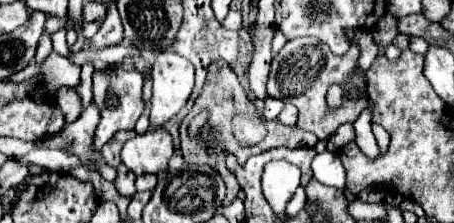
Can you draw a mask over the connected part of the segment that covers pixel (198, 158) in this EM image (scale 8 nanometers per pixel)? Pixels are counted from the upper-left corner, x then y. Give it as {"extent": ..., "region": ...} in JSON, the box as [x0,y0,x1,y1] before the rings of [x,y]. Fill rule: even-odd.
{"extent":[180,60,318,206],"region":[[[224,60],[212,62],[212,66],[208,66],[208,78],[206,78],[202,94],[196,98],[192,109],[180,125],[180,149],[184,160],[188,164],[208,164],[208,166],[212,166],[212,170],[216,170],[218,174],[224,176],[224,180],[226,180],[224,182],[226,184],[226,200],[224,200],[224,204],[226,206],[236,198],[236,194],[240,190],[234,174],[226,168],[226,162],[224,162],[226,154],[234,154],[238,162],[246,162],[250,156],[260,154],[260,152],[270,150],[270,148],[278,148],[278,146],[314,148],[318,144],[318,138],[312,132],[304,132],[298,126],[284,126],[280,120],[272,120],[272,122],[262,120],[260,122],[258,118],[260,118],[258,110],[254,108],[254,104],[250,102],[250,98],[242,90],[242,86],[240,86],[240,82],[236,78],[236,74],[232,72],[232,68]],[[200,110],[208,110],[210,118],[208,118],[208,124],[202,128],[202,132],[196,138],[192,138],[188,134],[188,124],[192,122],[192,118]],[[258,124],[264,126],[262,136],[256,136],[256,132],[254,132],[254,128],[258,128]]]}

